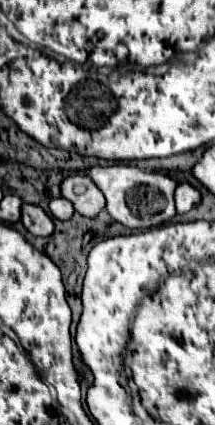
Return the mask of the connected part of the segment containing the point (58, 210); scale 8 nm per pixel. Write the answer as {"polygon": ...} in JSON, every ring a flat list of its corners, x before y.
{"polygon":[[67,198,51,200,51,204,49,204,49,212,51,212,53,218,59,218,59,220,71,220,71,216,75,214,73,204,71,204]]}

